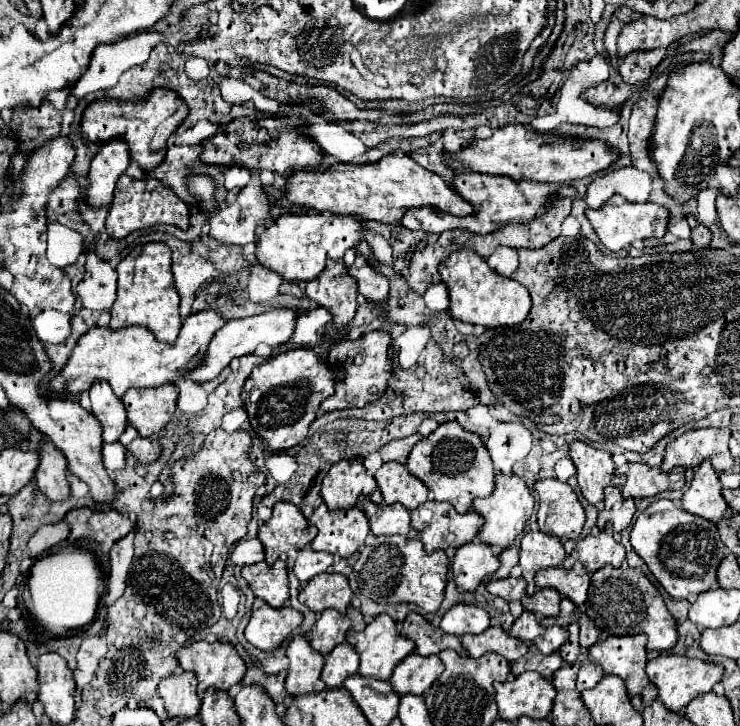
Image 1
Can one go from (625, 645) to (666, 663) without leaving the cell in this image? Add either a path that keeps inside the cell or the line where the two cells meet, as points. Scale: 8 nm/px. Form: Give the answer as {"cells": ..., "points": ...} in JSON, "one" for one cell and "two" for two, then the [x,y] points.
{"cells":"two","points":[[648,661],[646,665],[646,673],[649,677],[649,680],[651,680],[651,682],[653,682],[653,684],[657,686],[659,700]]}

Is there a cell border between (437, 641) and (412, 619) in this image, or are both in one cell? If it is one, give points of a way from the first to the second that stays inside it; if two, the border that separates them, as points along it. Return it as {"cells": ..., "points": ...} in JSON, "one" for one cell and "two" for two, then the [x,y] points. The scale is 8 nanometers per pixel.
{"cells":"one","points":[[437,639]]}

